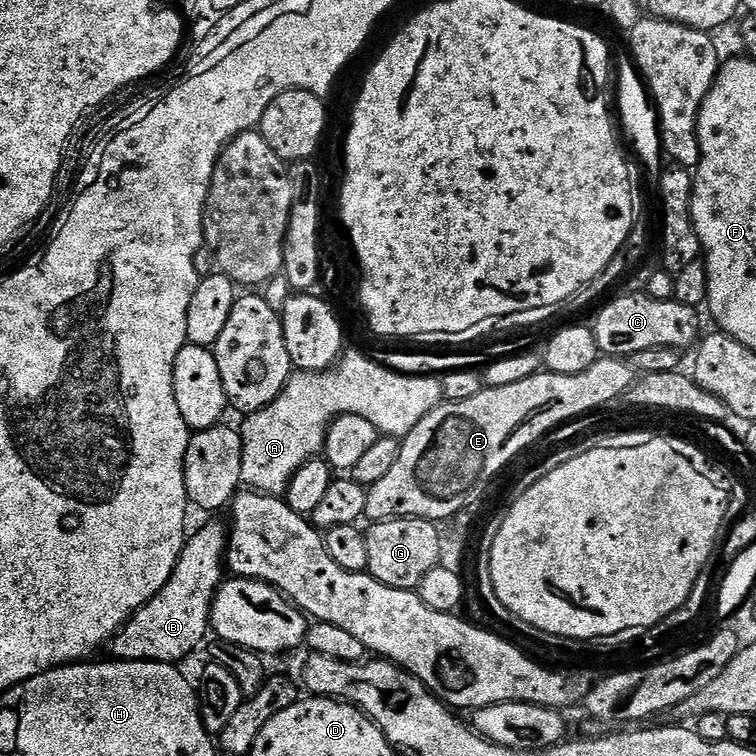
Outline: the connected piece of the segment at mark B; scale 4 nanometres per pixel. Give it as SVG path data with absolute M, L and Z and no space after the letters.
M216 518L209 519L212 520L209 524L204 524L196 533L189 535L184 542L184 548L180 552L180 557L178 562L174 566L174 574L170 574L170 582L166 582L166 586L162 586L162 590L158 590L158 594L154 594L154 598L150 598L150 602L145 604L135 612L130 619L128 619L127 624L116 633L114 639L111 641L110 649L112 648L111 655L118 660L149 660L150 662L162 662L163 664L175 664L179 665L180 660L184 660L200 643L204 640L204 635L209 635L210 632L210 621L212 618L212 600L216 597L216 591L220 588L222 581L226 576L226 553L228 551L228 533L229 529L224 528L222 525L216 521Z

